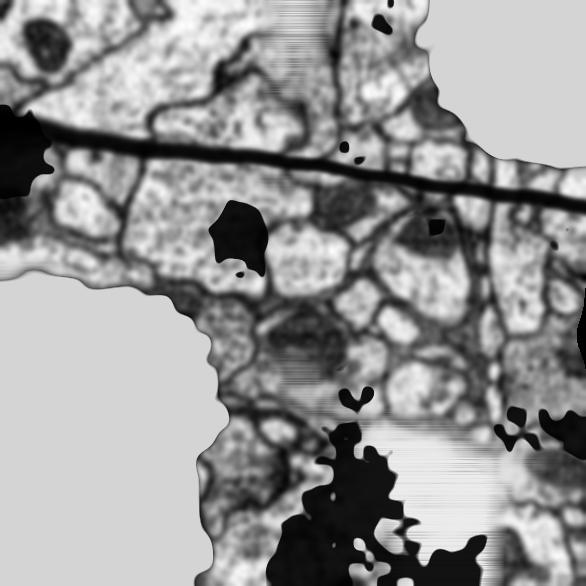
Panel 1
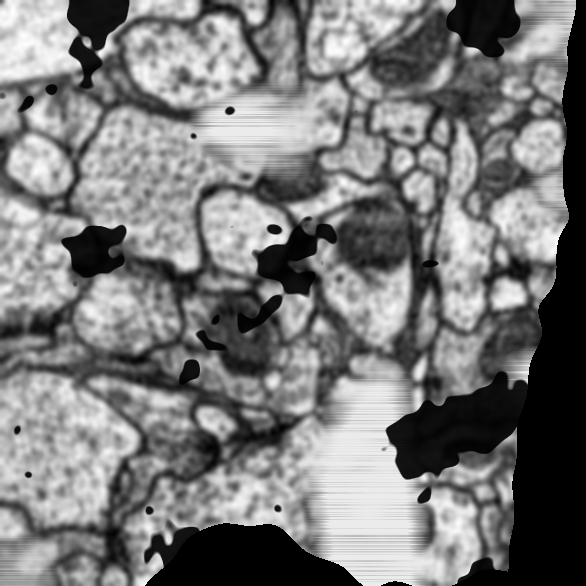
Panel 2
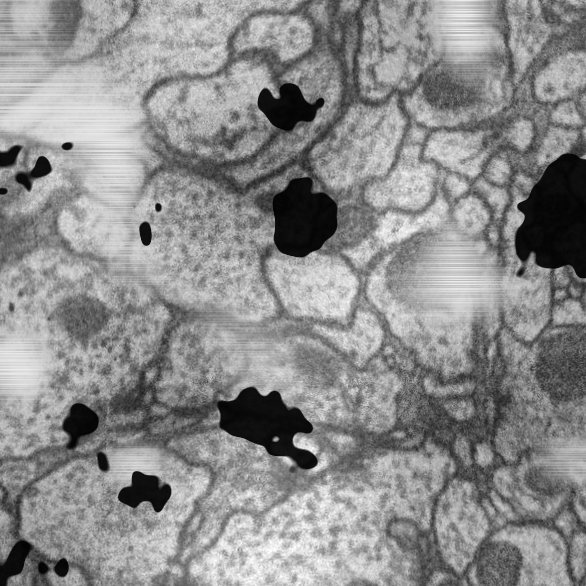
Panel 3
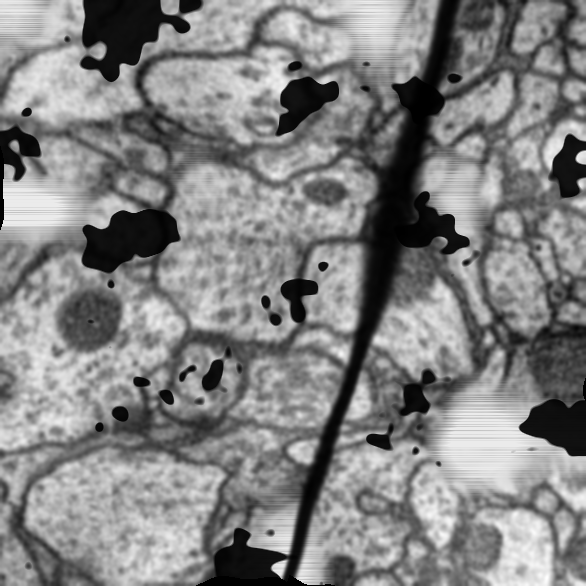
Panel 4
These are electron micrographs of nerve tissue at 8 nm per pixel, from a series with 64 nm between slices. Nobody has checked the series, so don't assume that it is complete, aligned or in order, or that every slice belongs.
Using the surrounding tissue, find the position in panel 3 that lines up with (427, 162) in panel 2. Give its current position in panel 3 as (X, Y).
(480, 194)

